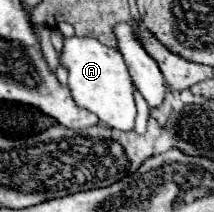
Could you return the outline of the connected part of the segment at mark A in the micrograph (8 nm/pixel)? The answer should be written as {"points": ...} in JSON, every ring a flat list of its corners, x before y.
{"points":[[72,36,64,40,64,52,60,56,60,62,66,64,66,68,70,70,68,86,78,106,92,110,108,128,116,128,122,132,130,132,134,128,134,84,124,64,124,58,116,48,108,48,96,38]]}

